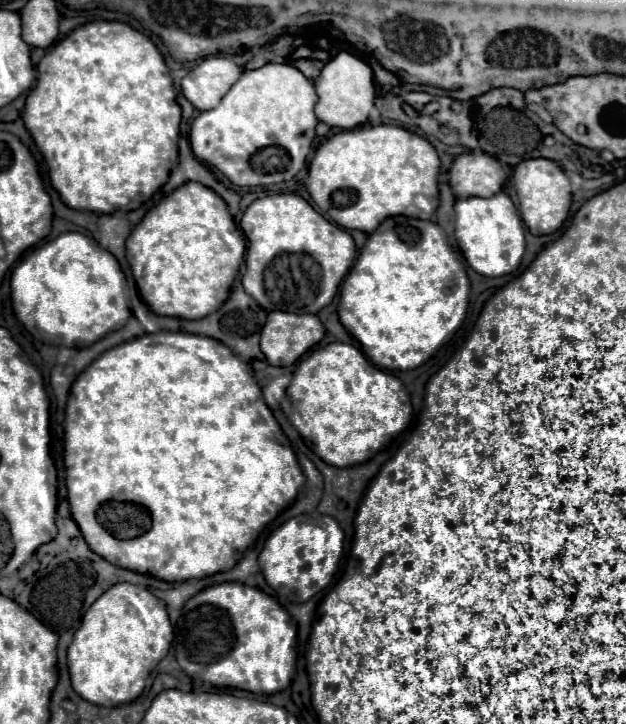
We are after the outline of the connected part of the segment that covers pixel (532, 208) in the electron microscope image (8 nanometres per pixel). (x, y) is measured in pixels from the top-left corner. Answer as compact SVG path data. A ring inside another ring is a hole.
M526 159L514 169L514 189L520 201L520 215L532 235L550 235L562 227L572 203L570 179L550 159Z

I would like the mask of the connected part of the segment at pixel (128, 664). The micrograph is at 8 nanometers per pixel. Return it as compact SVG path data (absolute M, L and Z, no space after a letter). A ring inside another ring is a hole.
M112 585L84 613L82 627L68 645L68 671L74 691L82 699L104 707L134 701L144 691L150 671L166 657L172 637L172 625L160 599L140 585Z

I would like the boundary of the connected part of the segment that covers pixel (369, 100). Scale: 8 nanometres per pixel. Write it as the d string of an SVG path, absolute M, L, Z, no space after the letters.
M342 51L332 61L328 61L318 79L314 79L318 103L316 103L316 117L326 123L328 127L352 129L368 121L370 111L374 109L374 83L372 83L372 69L360 61L358 57Z

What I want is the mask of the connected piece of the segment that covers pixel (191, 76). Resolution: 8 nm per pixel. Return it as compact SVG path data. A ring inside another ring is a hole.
M206 57L182 79L184 97L198 109L208 111L220 103L242 69L226 57Z

